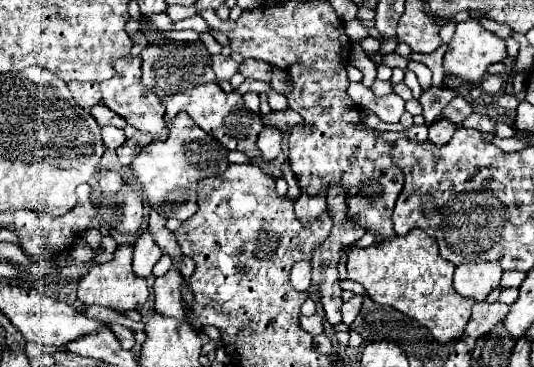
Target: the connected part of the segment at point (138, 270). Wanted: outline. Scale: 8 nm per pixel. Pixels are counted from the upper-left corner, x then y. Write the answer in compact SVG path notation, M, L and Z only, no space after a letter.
M141 233L135 241L135 253L133 253L133 273L137 277L147 279L151 275L153 265L161 259L161 249L155 245L149 233Z

